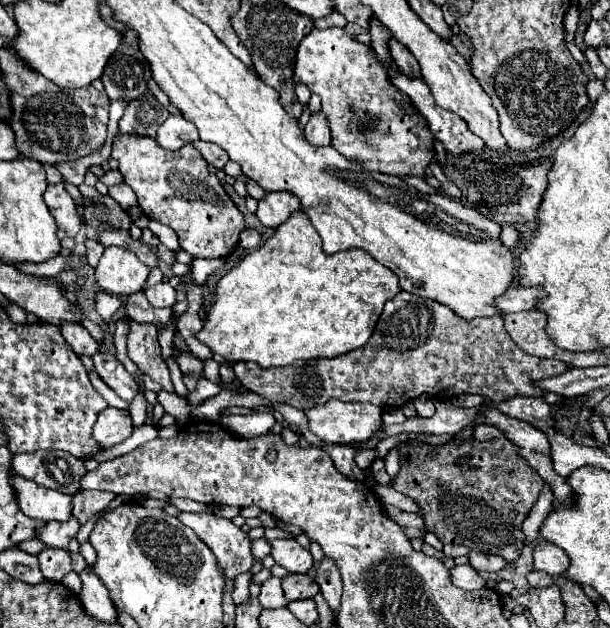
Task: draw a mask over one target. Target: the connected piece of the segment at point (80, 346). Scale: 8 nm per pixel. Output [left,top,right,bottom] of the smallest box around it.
[57,322,97,356]

